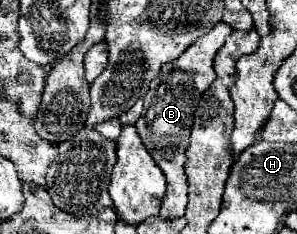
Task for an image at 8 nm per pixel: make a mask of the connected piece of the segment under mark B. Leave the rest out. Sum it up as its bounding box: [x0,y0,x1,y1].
[136,23,232,217]

